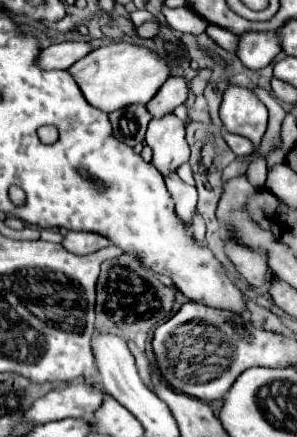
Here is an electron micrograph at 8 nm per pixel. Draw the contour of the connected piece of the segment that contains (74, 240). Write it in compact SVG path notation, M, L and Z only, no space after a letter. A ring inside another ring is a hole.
M69 231L69 233L63 237L61 245L63 245L67 251L75 253L75 255L87 255L87 253L95 253L95 251L107 247L109 241L107 241L105 237L101 237L101 235Z

